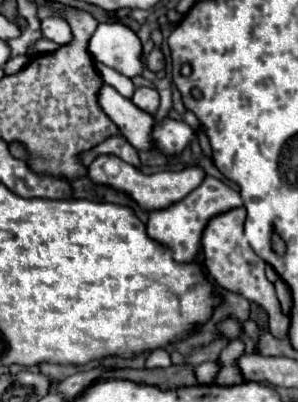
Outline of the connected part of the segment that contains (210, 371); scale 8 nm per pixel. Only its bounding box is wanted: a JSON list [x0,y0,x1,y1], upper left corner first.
[195,361,221,385]

